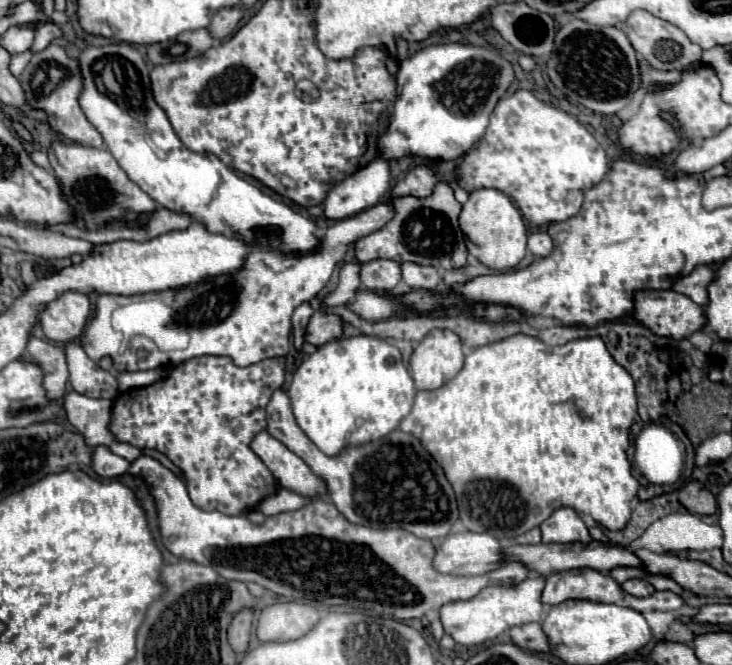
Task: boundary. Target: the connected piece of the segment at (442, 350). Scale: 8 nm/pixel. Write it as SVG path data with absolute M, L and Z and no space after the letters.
M434 329L412 351L410 375L418 391L434 391L446 385L464 361L462 343L448 329Z

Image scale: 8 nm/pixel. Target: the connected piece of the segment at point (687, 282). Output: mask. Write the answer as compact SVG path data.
M700 265L690 275L680 277L672 285L672 289L682 293L682 295L686 295L686 297L690 297L698 305L706 305L706 287L712 281L712 275L714 275L714 271L710 267Z

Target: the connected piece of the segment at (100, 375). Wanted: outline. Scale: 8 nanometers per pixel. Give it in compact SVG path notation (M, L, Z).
M78 343L66 345L66 359L70 371L70 383L76 393L94 399L114 399L118 395L116 377L110 371L102 371Z

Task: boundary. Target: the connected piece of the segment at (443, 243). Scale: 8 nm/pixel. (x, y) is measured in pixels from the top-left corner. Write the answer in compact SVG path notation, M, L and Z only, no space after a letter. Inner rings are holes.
M438 183L428 197L394 197L394 217L378 231L368 233L356 241L356 259L368 263L374 259L392 259L398 263L410 261L418 265L432 265L436 269L458 269L466 265L466 237L458 227L462 205L454 199L448 183Z

